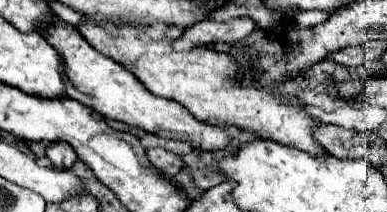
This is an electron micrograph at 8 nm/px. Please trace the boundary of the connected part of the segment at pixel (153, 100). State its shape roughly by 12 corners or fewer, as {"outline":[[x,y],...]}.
{"outline":[[61,21],[43,35],[67,95],[99,115],[193,149],[225,149],[221,127],[151,95]]}

